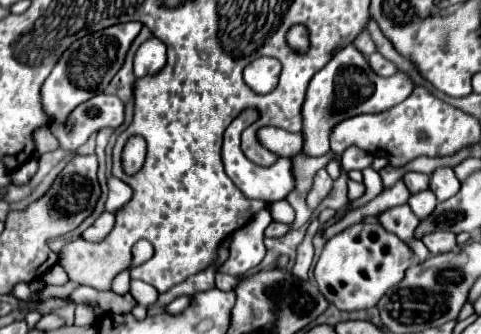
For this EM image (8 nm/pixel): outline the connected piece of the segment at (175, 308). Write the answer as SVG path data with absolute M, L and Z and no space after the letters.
M179 296L179 298L175 298L171 304L167 304L165 312L167 312L167 314L181 314L187 306L189 306L189 296Z

